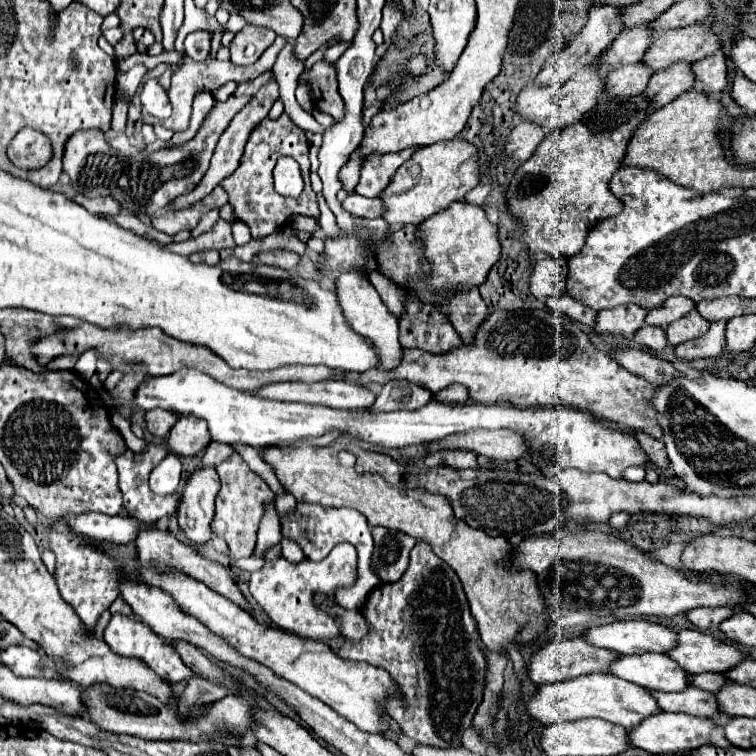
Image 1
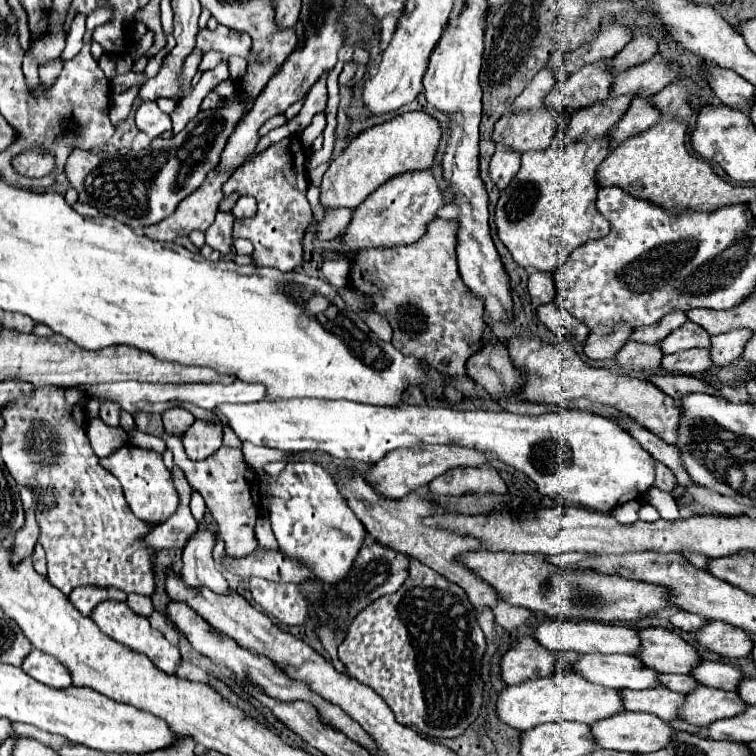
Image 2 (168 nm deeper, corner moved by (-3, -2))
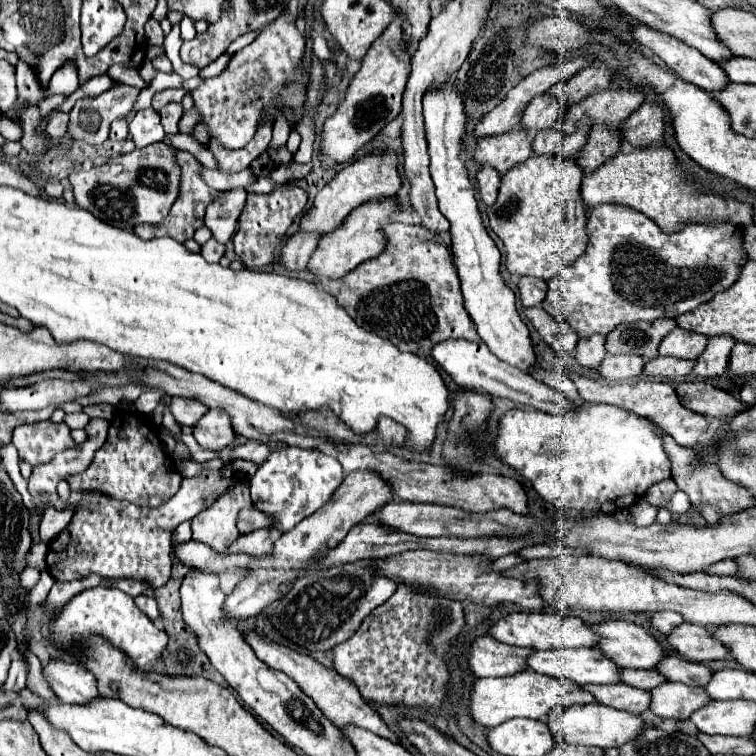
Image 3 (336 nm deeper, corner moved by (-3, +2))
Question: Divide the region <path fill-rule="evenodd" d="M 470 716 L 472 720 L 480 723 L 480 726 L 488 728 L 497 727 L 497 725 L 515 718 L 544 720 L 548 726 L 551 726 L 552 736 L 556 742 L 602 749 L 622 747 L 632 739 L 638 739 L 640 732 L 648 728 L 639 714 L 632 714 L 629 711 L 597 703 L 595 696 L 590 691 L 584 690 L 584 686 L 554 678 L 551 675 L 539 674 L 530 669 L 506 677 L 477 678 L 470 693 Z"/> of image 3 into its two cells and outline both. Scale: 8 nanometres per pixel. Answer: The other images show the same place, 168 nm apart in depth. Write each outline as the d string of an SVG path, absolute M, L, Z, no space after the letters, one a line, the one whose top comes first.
M528 669L506 677L477 678L470 693L470 716L480 726L492 728L515 718L544 720L552 708L588 703L596 703L595 696L584 686Z
M597 702L572 707L552 708L544 722L551 726L552 736L556 742L602 749L622 747L632 739L638 739L640 732L648 728L648 725L645 725L645 721L639 717L639 714L632 714L629 711L615 709L615 707Z

